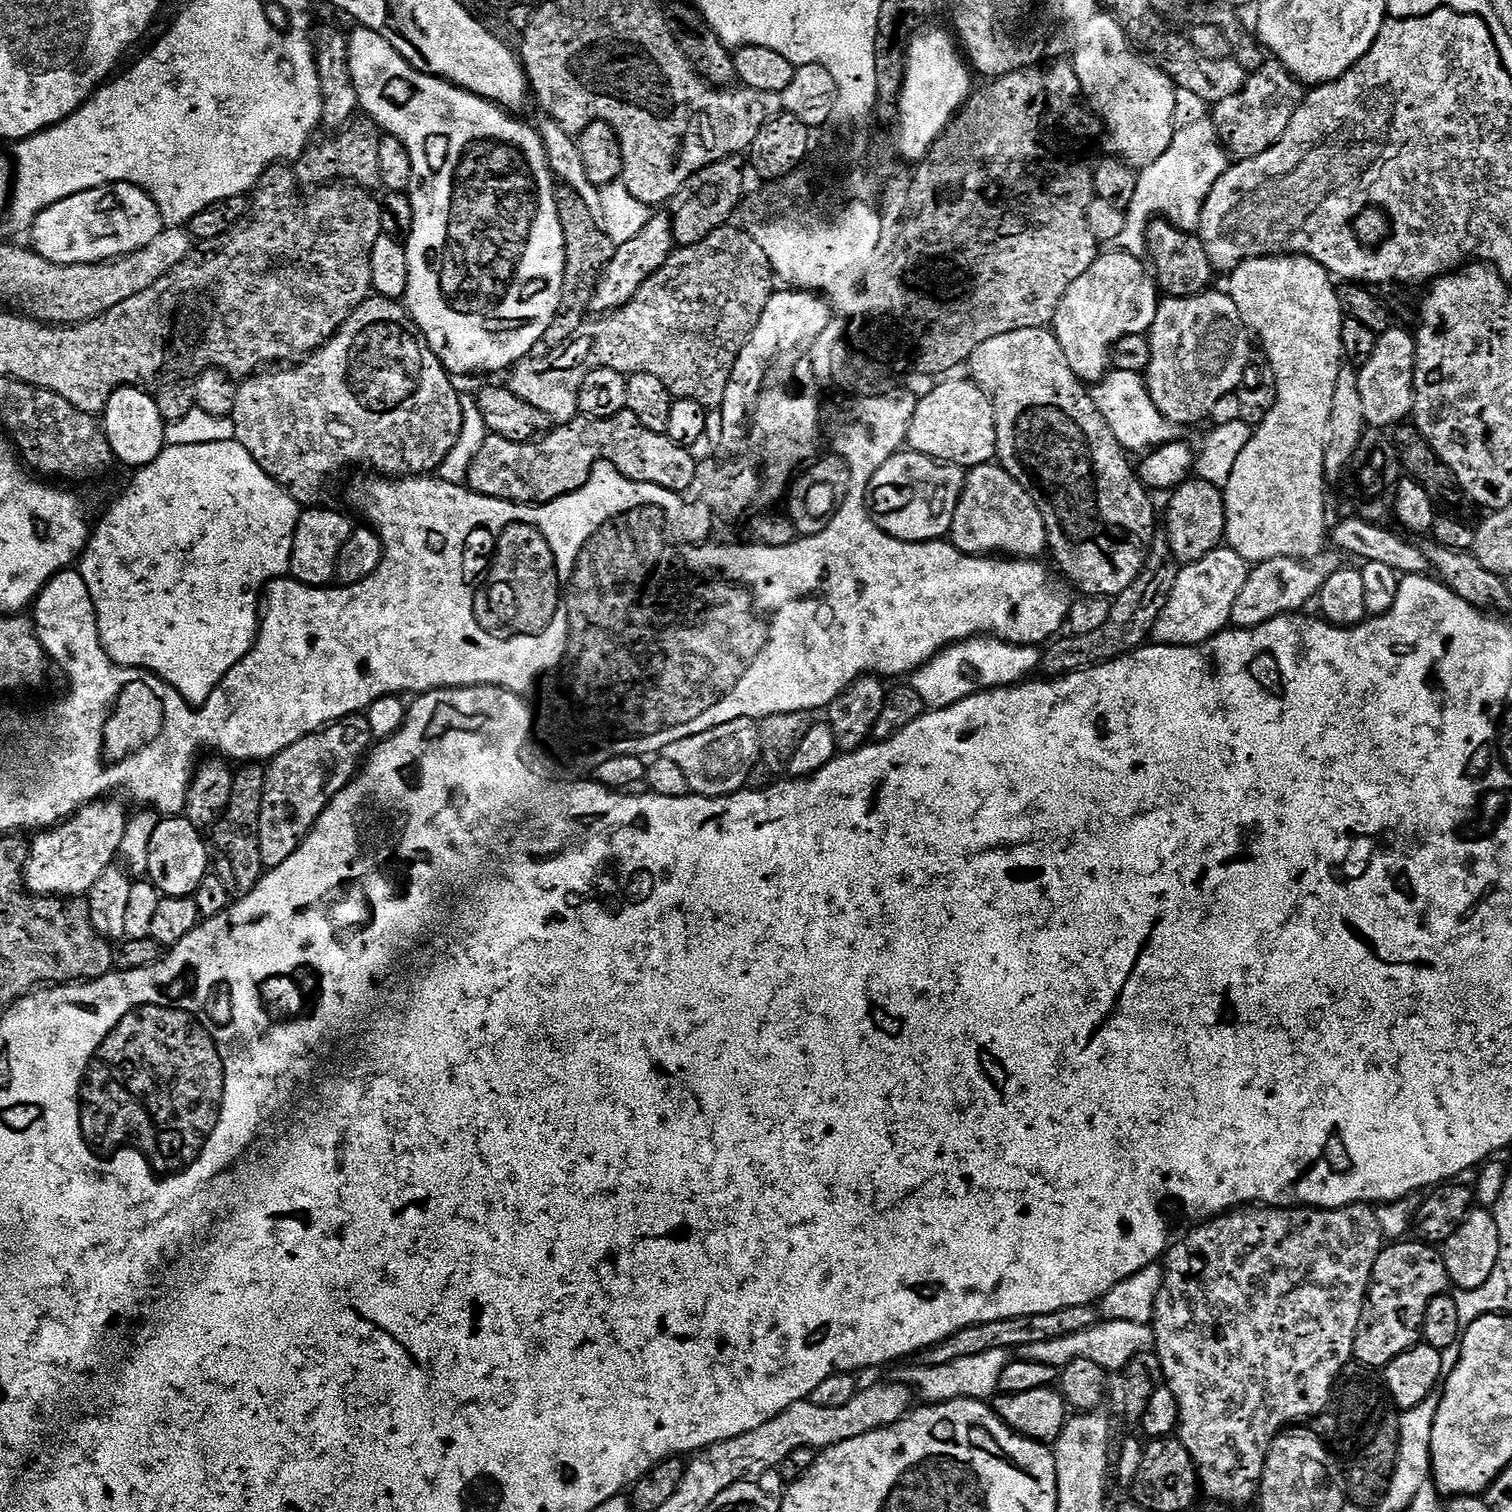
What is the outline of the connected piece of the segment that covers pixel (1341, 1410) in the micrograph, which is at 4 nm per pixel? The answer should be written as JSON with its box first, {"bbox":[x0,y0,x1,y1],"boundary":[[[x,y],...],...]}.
{"bbox":[1315,1362,1400,1509],"boundary":[[[1350,1362],[1341,1370],[1323,1412],[1315,1417],[1315,1435],[1328,1445],[1342,1465],[1346,1496],[1353,1505],[1371,1509],[1371,1504],[1373,1507],[1387,1490],[1399,1452],[1400,1415],[1383,1379],[1373,1369]]]}

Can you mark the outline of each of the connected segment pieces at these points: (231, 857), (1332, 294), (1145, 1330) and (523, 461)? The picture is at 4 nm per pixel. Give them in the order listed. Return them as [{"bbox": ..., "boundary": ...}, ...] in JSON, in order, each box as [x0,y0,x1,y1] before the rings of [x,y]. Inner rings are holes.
[{"bbox":[210,762,266,900],"boundary":[[[248,762],[235,773],[232,781],[232,797],[228,810],[216,821],[211,829],[210,844],[214,849],[214,874],[222,878],[226,890],[230,890],[233,900],[241,900],[254,886],[266,869],[260,860],[260,815],[262,814],[262,794],[264,793],[265,769],[259,763]]]},{"bbox":[1222,256,1345,566],"boundary":[[[1263,256],[1262,258],[1254,258],[1253,260],[1247,260],[1242,262],[1238,267],[1234,269],[1232,273],[1227,277],[1228,285],[1226,285],[1226,291],[1229,296],[1232,297],[1234,306],[1238,306],[1238,314],[1242,318],[1244,327],[1248,329],[1249,333],[1253,337],[1256,336],[1260,339],[1260,344],[1264,347],[1264,352],[1268,355],[1268,364],[1272,367],[1272,376],[1276,379],[1274,383],[1274,399],[1272,402],[1272,408],[1266,414],[1266,418],[1262,423],[1255,425],[1250,442],[1246,442],[1246,448],[1242,450],[1242,454],[1238,454],[1238,460],[1234,462],[1234,470],[1230,470],[1230,478],[1222,485],[1222,491],[1224,493],[1224,510],[1226,512],[1226,526],[1224,530],[1224,538],[1227,547],[1233,548],[1235,552],[1244,560],[1248,561],[1249,565],[1255,566],[1261,564],[1263,560],[1269,560],[1270,558],[1294,558],[1295,560],[1312,560],[1316,556],[1321,555],[1325,551],[1326,545],[1326,533],[1330,528],[1330,520],[1328,524],[1328,504],[1324,501],[1324,487],[1326,487],[1326,481],[1324,478],[1324,443],[1328,441],[1328,427],[1330,426],[1330,406],[1334,406],[1334,386],[1338,382],[1338,374],[1342,367],[1342,353],[1340,350],[1340,331],[1342,330],[1342,322],[1345,320],[1345,315],[1341,312],[1339,306],[1339,300],[1336,297],[1337,285],[1334,283],[1333,277],[1329,272],[1322,267],[1318,262],[1314,262],[1309,256]]]},{"bbox":[1018,1320,1155,1373],"boundary":[[[1102,1320],[1094,1327],[1087,1328],[1078,1333],[1056,1338],[1048,1342],[1036,1342],[1018,1350],[1019,1359],[1038,1362],[1039,1365],[1054,1366],[1063,1369],[1072,1361],[1084,1358],[1086,1361],[1095,1362],[1102,1366],[1104,1371],[1119,1373],[1133,1360],[1137,1353],[1151,1351],[1155,1345],[1155,1336],[1151,1325],[1136,1322],[1118,1322],[1117,1320]]]},{"bbox":[466,410,698,506],"boundary":[[[625,410],[601,420],[587,418],[571,420],[568,424],[553,427],[548,435],[540,440],[533,440],[531,444],[510,442],[501,436],[488,434],[482,443],[481,450],[470,462],[466,484],[471,491],[495,500],[509,500],[512,504],[539,506],[562,498],[571,492],[577,492],[579,488],[586,486],[594,465],[599,460],[605,460],[613,464],[628,480],[639,484],[662,486],[671,492],[684,494],[687,493],[690,482],[694,481],[695,468],[698,463],[697,457],[694,458],[692,455],[689,449],[676,444],[665,433],[646,430],[646,426],[642,426],[642,422],[638,422],[638,418],[634,418],[632,412]]]}]

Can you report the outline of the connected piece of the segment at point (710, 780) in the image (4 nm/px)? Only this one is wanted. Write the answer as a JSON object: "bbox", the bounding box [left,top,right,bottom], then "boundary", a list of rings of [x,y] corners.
{"bbox":[666,718,760,796],"boundary":[[[738,718],[734,722],[726,722],[722,726],[714,726],[705,732],[680,734],[677,740],[666,744],[666,754],[670,762],[675,762],[686,774],[686,782],[690,782],[692,792],[697,796],[729,796],[741,791],[746,785],[750,770],[760,761],[760,726],[755,720]]]}

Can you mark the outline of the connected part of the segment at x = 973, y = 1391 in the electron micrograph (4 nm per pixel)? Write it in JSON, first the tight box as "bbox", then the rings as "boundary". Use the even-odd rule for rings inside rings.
{"bbox":[898,1348,1010,1405],"boundary":[[[1007,1348],[986,1350],[986,1354],[970,1354],[970,1358],[958,1358],[954,1362],[946,1362],[946,1366],[926,1366],[917,1363],[916,1368],[904,1368],[898,1376],[899,1383],[908,1385],[917,1397],[920,1396],[925,1405],[945,1404],[951,1400],[983,1400],[991,1401],[1000,1392],[1002,1370],[1010,1362]]]}

